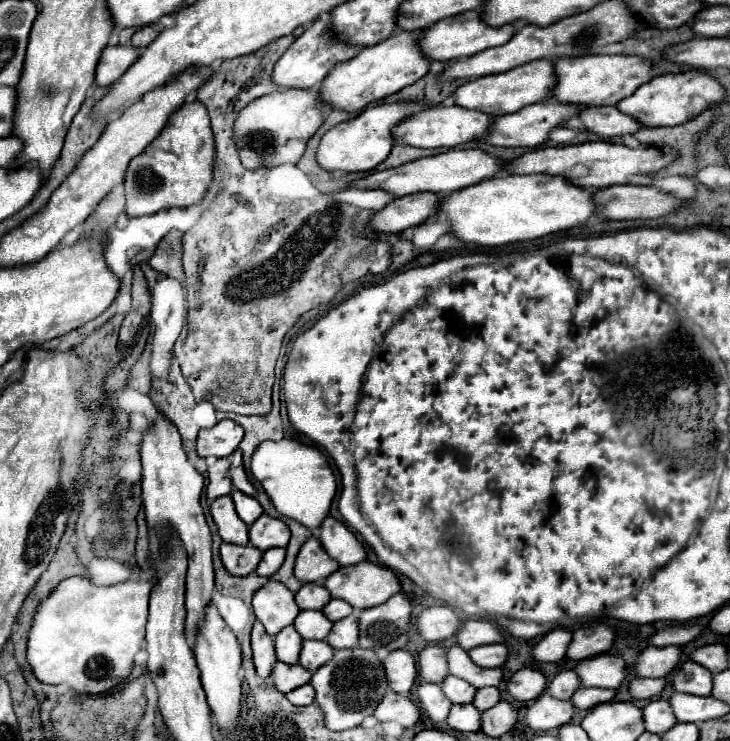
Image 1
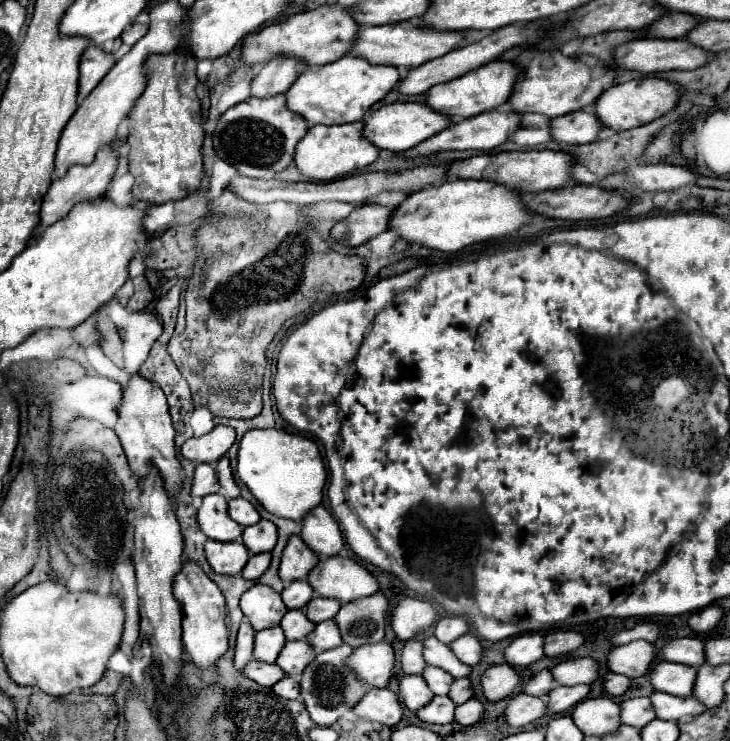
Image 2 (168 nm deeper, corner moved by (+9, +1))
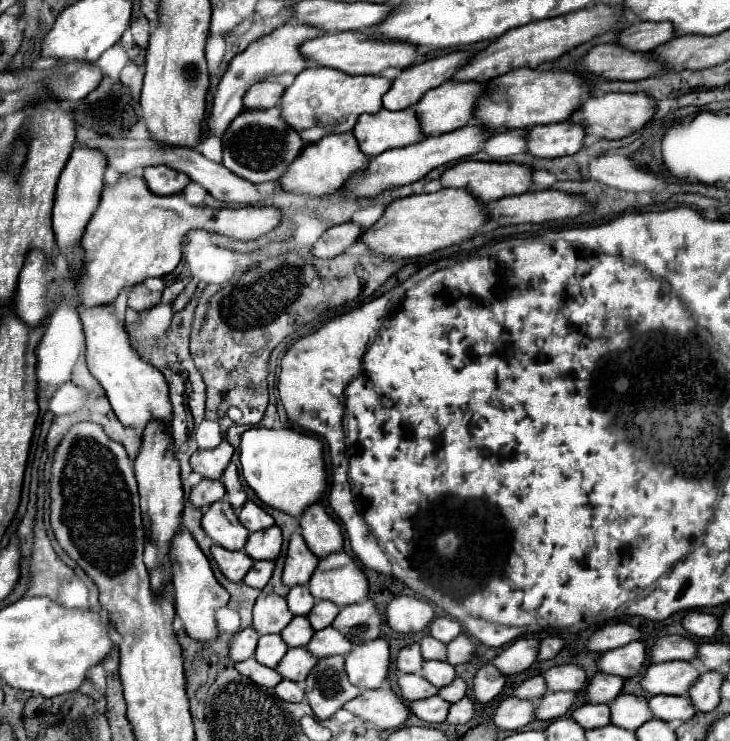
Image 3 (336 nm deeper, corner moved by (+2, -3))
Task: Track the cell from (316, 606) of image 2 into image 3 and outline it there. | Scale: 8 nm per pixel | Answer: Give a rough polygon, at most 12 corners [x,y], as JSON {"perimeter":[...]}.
{"perimeter":[[320,600],[310,610],[308,620],[314,630],[328,628],[340,608]]}

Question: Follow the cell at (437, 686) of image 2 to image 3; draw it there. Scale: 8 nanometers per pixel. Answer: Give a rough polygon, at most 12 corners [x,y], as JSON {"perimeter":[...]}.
{"perimeter":[[424,662],[422,676],[436,688],[456,678],[448,662]]}

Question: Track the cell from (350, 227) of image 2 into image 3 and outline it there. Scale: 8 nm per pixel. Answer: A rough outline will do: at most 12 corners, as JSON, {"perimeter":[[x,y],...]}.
{"perimeter":[[356,222],[332,226],[312,252],[334,258],[358,242],[364,228]]}

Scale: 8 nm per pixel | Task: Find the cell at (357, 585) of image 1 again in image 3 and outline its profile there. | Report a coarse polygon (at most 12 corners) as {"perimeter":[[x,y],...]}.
{"perimeter":[[346,552],[320,560],[308,588],[342,608],[370,584]]}

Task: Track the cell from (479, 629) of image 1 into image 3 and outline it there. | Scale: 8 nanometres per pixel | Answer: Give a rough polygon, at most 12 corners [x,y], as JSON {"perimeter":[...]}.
{"perimeter":[[436,618],[430,634],[448,644],[462,634],[462,626],[452,618]]}

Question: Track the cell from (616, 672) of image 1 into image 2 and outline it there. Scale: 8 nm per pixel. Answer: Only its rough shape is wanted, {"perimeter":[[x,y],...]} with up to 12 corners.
{"perimeter":[[571,658],[551,668],[555,684],[593,684],[593,658]]}

